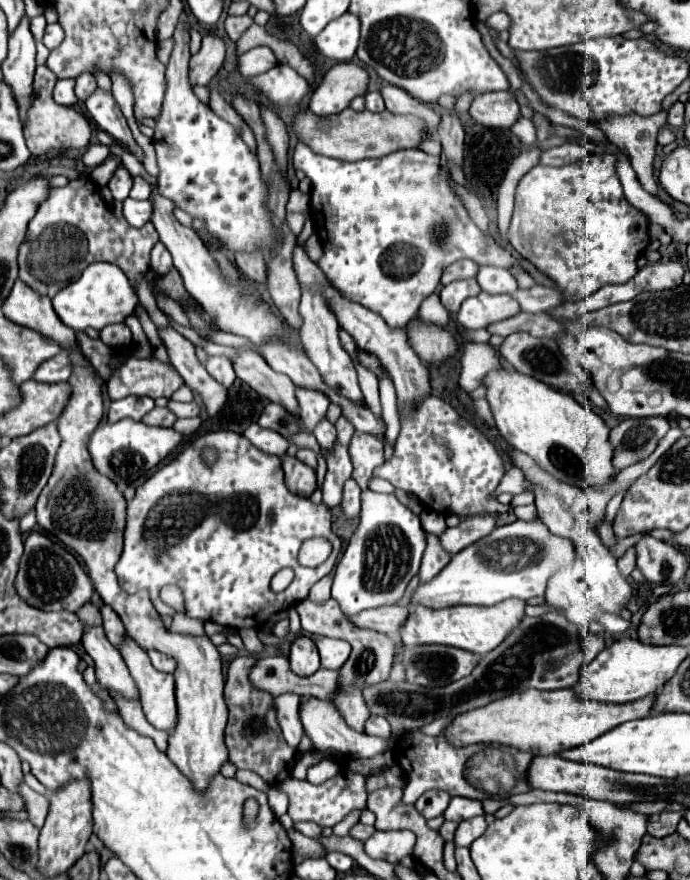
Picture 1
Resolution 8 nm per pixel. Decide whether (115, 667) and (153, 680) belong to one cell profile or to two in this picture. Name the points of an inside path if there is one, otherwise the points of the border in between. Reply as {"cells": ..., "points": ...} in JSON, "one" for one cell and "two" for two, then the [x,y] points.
{"cells":"two","points":[[120,649],[120,653],[130,670],[130,675],[132,675],[138,686],[139,700]]}

